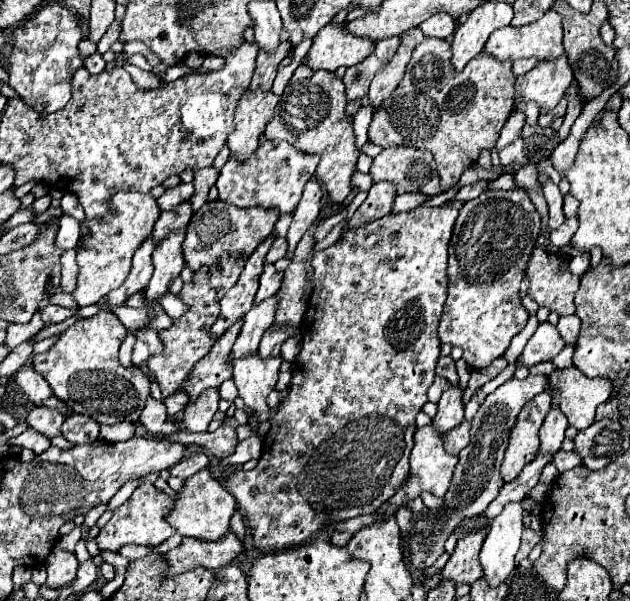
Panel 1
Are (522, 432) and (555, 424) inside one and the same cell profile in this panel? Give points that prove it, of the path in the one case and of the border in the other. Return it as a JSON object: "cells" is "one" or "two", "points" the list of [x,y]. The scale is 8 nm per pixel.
{"cells":"two","points":[[539,451],[539,429],[544,423],[546,414],[550,411],[552,401],[549,392],[545,391]]}

